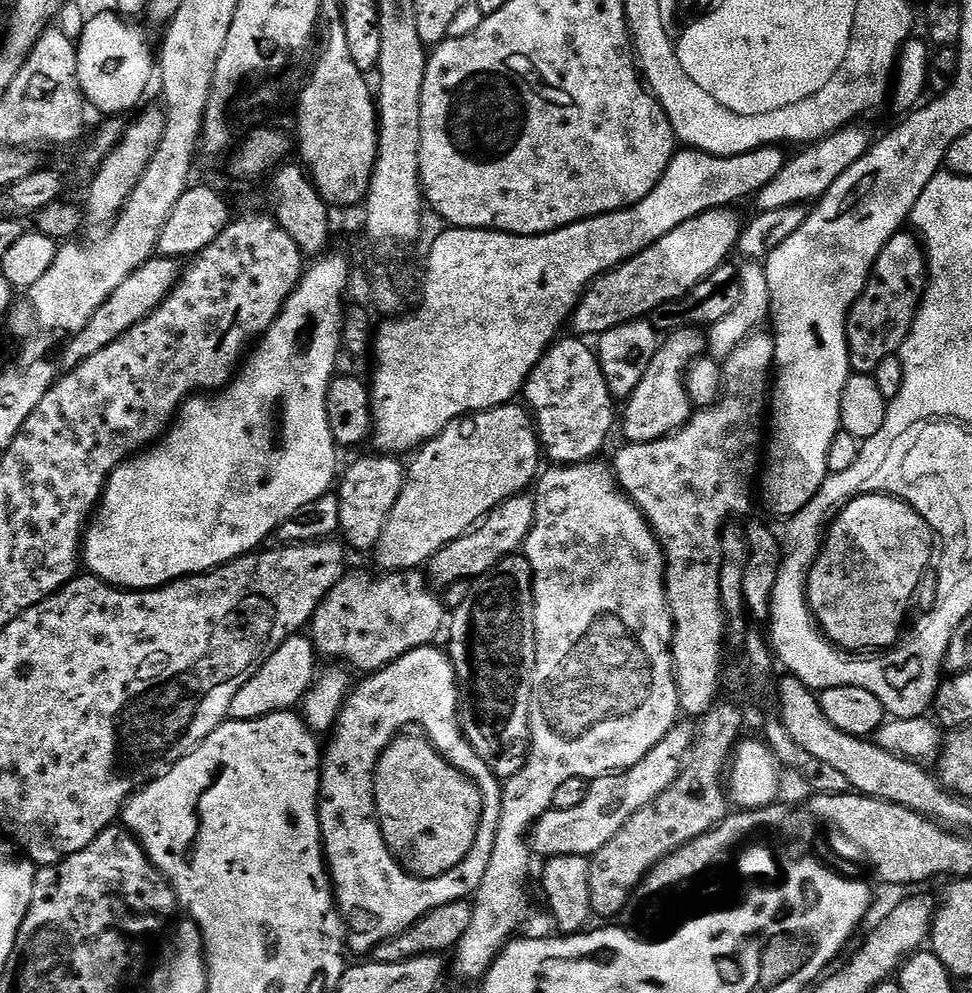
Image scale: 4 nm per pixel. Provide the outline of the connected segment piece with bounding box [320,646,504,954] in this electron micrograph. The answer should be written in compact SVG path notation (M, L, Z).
M429 646L415 648L402 658L390 662L377 672L365 675L360 685L353 687L340 708L340 713L330 733L332 741L326 744L322 752L320 766L320 833L324 843L324 859L328 862L328 874L332 877L332 891L336 898L336 906L340 910L340 919L346 929L346 944L356 952L371 954L375 948L390 938L406 931L418 918L430 914L430 910L438 910L438 906L446 906L450 902L468 900L475 897L478 886L482 886L482 878L490 867L490 854L494 854L494 838L498 834L500 807L503 791L499 787L484 792L484 805L480 818L480 829L474 846L454 870L429 880L421 880L419 876L411 876L397 864L392 852L382 838L380 823L376 820L376 803L372 797L372 775L376 769L378 758L386 750L389 742L401 735L411 724L417 724L423 735L431 740L436 748L448 758L469 755L472 752L470 742L460 729L460 689L456 687L456 671L447 651L443 647Z

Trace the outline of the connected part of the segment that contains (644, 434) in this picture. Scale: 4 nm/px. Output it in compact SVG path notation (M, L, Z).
M683 328L677 332L669 332L657 347L650 366L646 366L646 374L642 374L642 382L638 382L631 396L627 397L624 408L624 421L619 421L618 428L624 431L624 440L629 444L645 444L660 440L677 432L694 411L688 401L684 375L695 360L699 360L706 352L706 336L701 329Z

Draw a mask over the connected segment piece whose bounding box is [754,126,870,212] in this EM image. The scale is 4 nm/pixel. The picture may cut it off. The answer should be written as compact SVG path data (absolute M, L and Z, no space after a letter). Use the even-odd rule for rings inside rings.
M849 126L840 128L837 132L831 132L829 136L821 136L815 142L801 147L797 156L789 155L785 159L782 170L778 170L778 175L762 186L762 190L754 197L755 206L759 211L779 210L782 206L798 206L799 204L811 205L817 200L821 200L834 182L858 162L868 152L870 139L868 132L860 126Z

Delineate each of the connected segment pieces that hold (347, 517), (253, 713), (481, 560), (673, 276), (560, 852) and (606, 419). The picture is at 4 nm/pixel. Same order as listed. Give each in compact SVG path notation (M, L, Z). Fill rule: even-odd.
M371 455L358 457L345 472L343 469L338 480L339 535L349 549L357 548L360 552L368 553L375 549L378 538L382 536L382 526L386 526L386 518L390 518L390 510L394 510L394 502L398 502L398 494L402 494L406 471L405 461L400 461L403 459L395 455Z
M297 634L284 640L282 646L278 646L278 650L266 658L258 674L250 677L246 686L234 694L234 702L230 702L228 711L229 717L233 720L257 720L275 712L295 709L312 687L312 681L318 672L316 660L318 661L318 653L307 635Z
M531 495L511 496L499 508L484 517L482 523L473 528L467 536L460 536L450 542L426 565L426 580L433 589L443 590L459 580L473 581L488 572L494 565L508 556L519 553L524 547L524 539L530 534L534 522L536 501Z
M731 207L715 208L682 222L682 226L658 238L654 246L642 250L625 264L619 264L616 268L605 272L603 276L599 276L593 284L589 284L577 300L576 309L570 314L570 328L573 328L571 331L580 338L589 338L588 336L599 338L618 326L629 324L631 320L646 318L658 306L675 304L729 259L728 251L731 248L733 251L739 243L741 227L742 219L740 220L739 214Z
M678 722L638 762L627 772L613 772L610 776L599 776L597 780L591 781L588 785L586 798L582 798L579 806L574 806L574 810L549 810L542 814L542 818L536 821L530 829L530 847L537 857L547 858L550 856L587 856L591 858L595 852L602 850L626 822L642 806L650 806L662 790L666 790L674 782L674 778L680 773L682 761L688 754L688 749L692 747L694 739L693 725L684 724L688 722Z
M574 336L557 339L536 363L522 389L545 457L558 466L595 459L614 430L614 398L609 394L597 353Z

